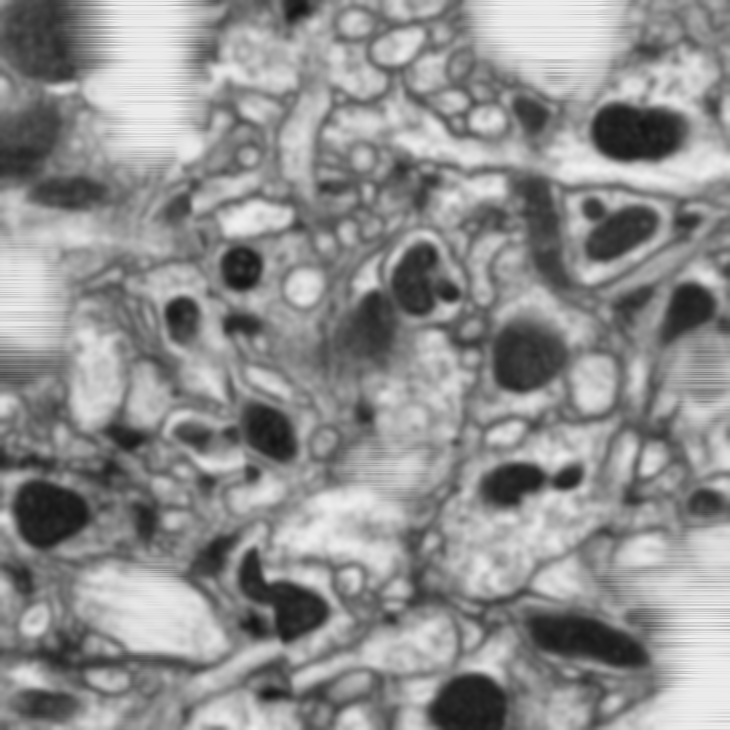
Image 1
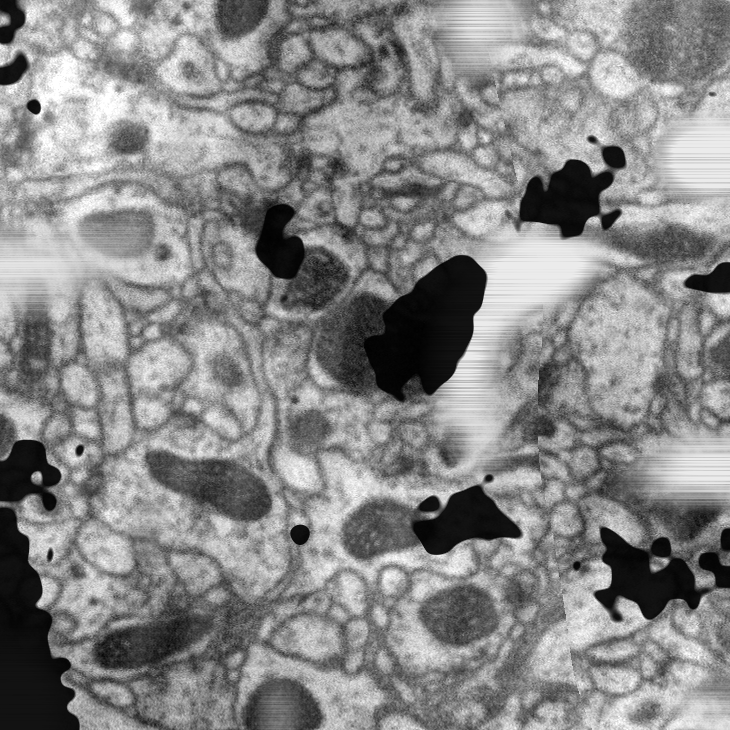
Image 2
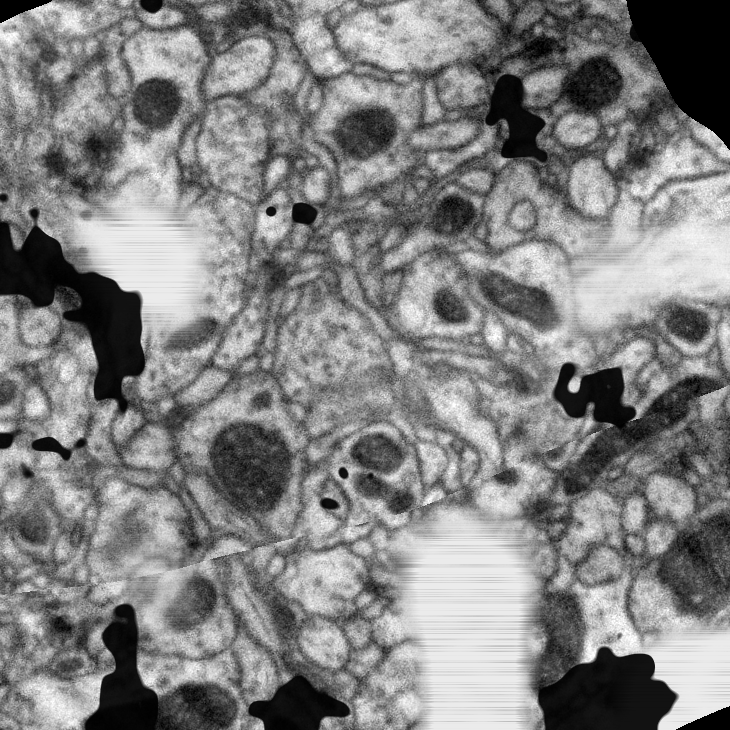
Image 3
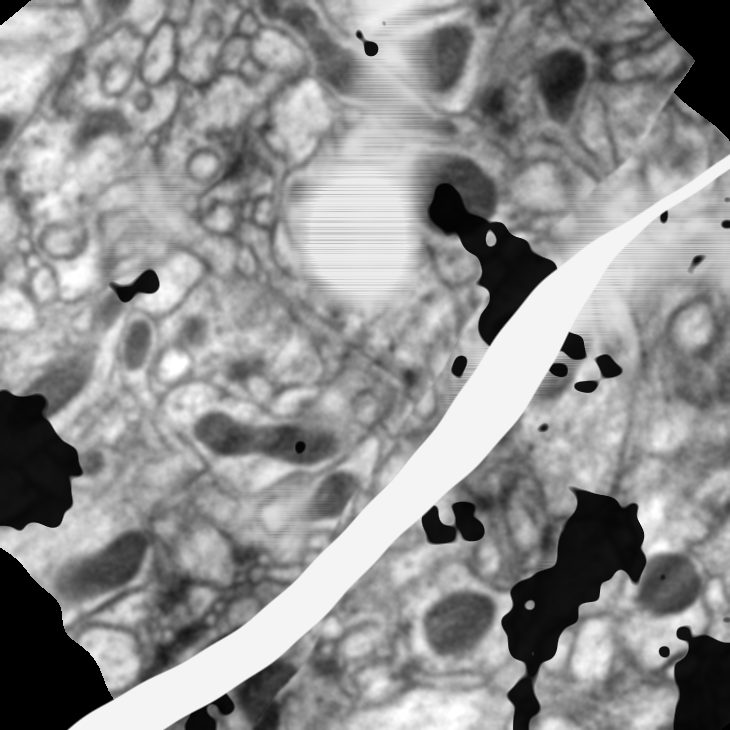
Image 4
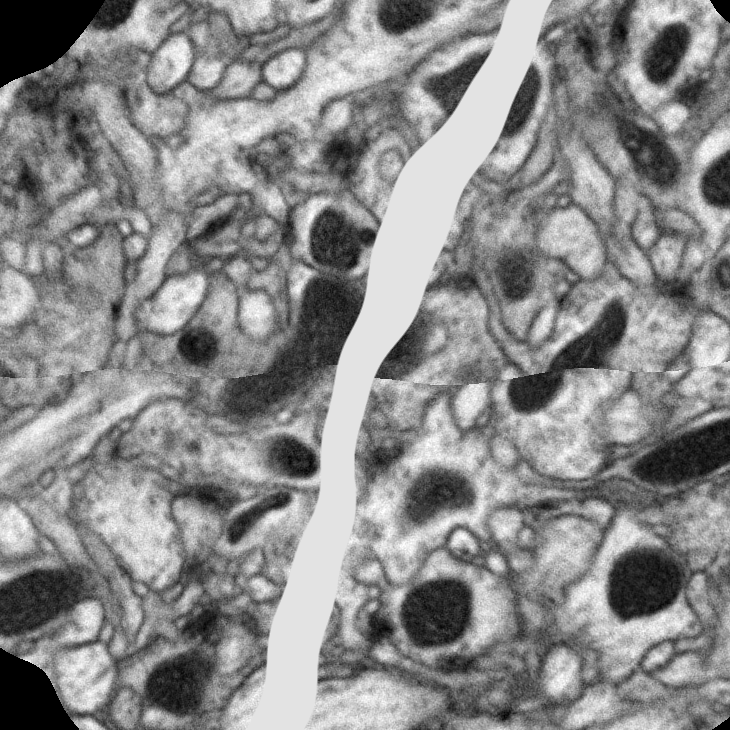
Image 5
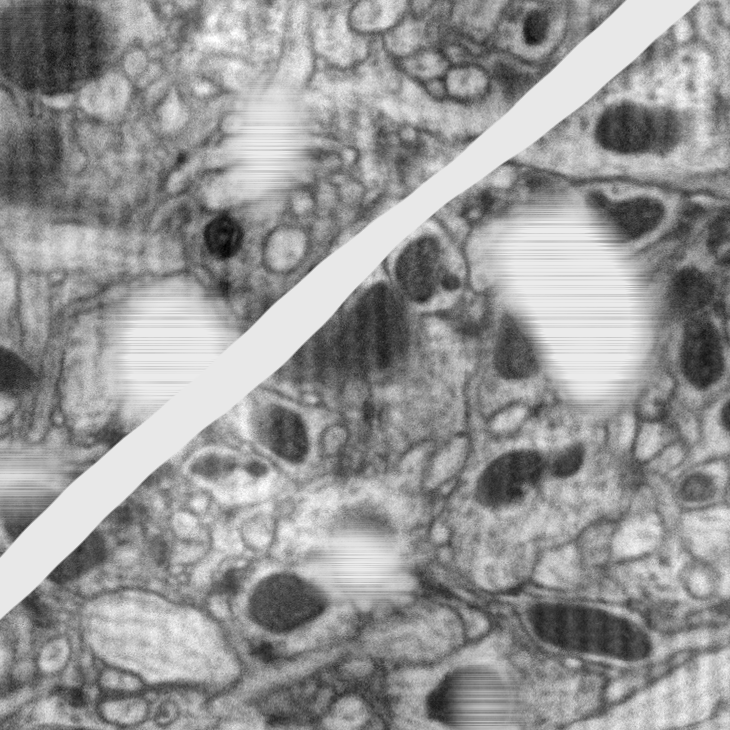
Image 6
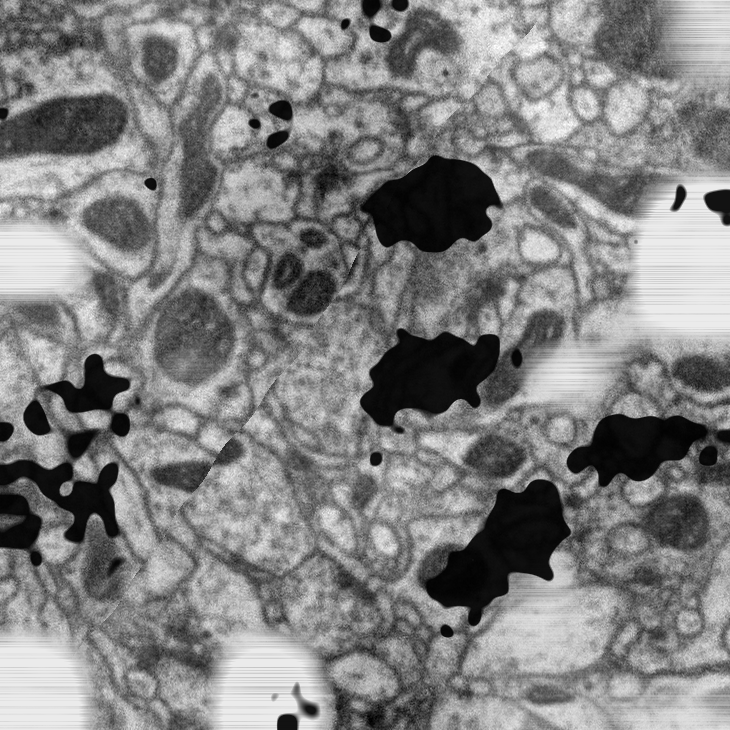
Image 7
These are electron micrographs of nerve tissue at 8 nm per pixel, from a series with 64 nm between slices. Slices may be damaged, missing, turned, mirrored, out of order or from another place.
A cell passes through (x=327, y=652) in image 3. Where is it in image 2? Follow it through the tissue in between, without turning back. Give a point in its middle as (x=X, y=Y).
(x=257, y=118)

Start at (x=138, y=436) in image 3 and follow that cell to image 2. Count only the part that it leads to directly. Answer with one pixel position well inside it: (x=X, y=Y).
(x=156, y=372)

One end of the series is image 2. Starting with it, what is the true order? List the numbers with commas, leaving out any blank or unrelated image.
2, 5, 6, 1, 4, 7, 3

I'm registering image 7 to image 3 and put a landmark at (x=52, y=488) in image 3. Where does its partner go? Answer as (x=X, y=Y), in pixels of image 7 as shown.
(x=0, y=390)

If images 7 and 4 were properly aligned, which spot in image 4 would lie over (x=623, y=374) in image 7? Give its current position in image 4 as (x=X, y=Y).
(x=188, y=513)

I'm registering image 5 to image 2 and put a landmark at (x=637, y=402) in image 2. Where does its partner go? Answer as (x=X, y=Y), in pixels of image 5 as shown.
(x=150, y=571)

